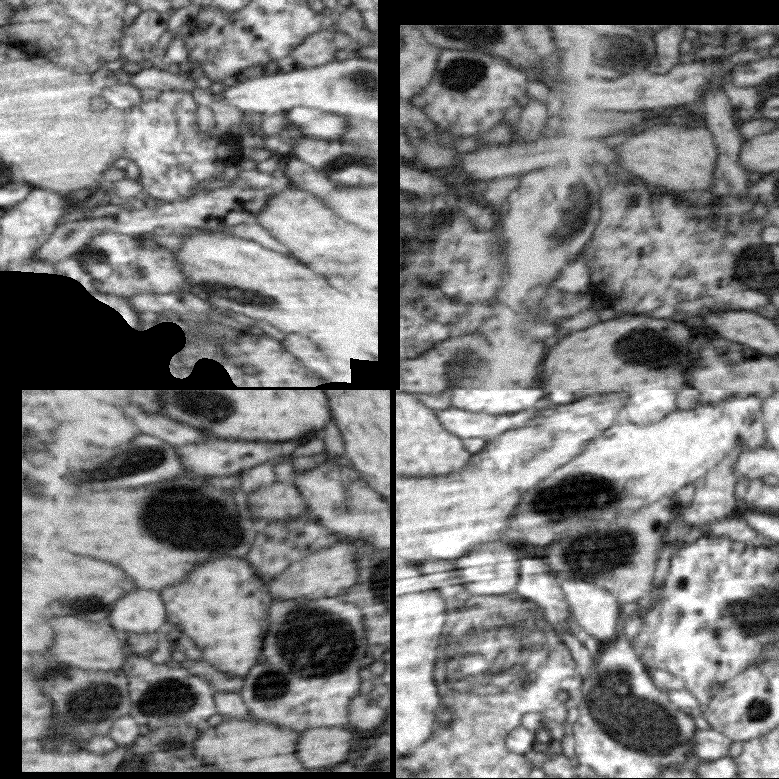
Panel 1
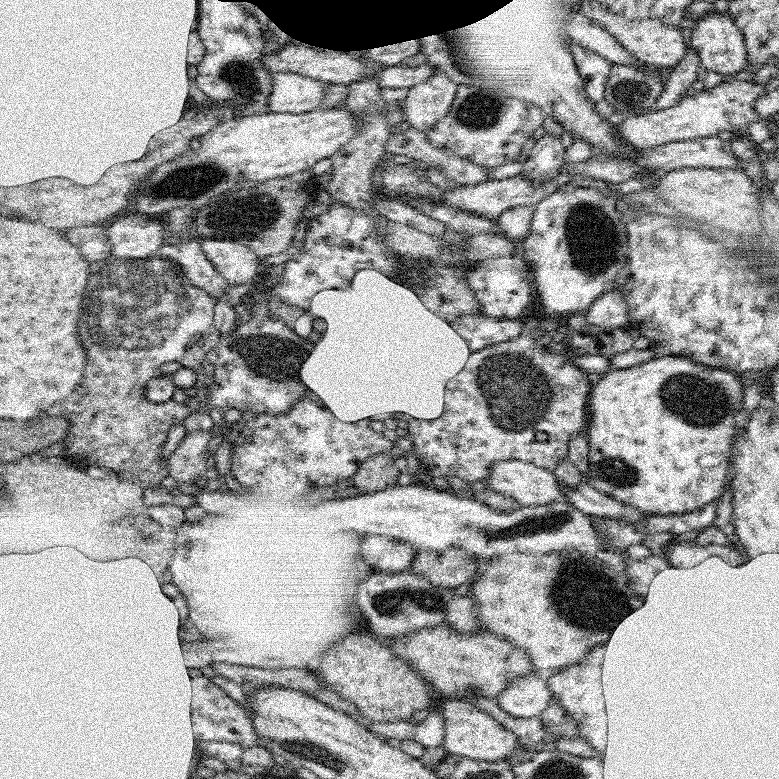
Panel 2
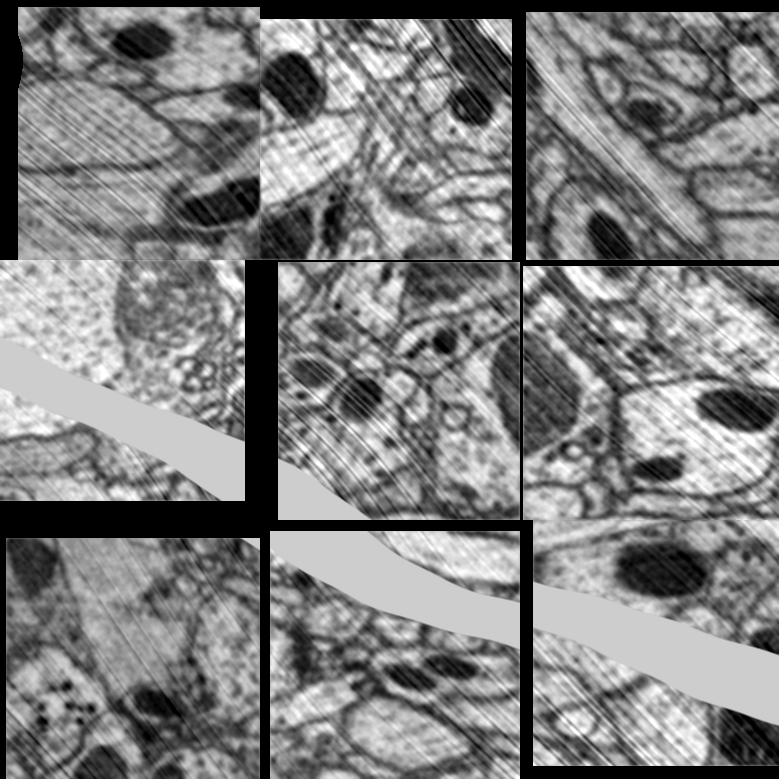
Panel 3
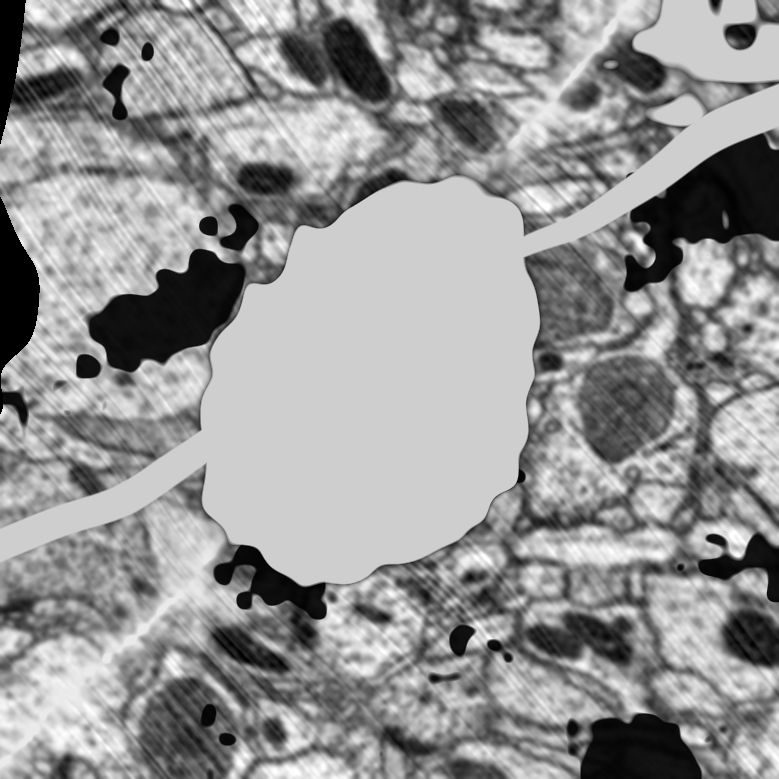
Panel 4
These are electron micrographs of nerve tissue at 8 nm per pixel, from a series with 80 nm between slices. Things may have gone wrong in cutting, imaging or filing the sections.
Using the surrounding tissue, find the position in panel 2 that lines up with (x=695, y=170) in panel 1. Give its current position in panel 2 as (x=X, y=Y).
(x=728, y=206)

